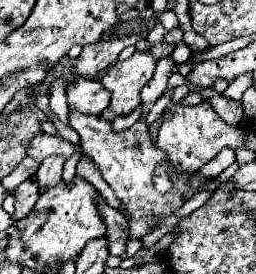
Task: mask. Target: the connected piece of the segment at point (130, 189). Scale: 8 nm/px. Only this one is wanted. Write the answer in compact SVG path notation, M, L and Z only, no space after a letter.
M163 57L157 61L157 69L153 79L143 87L141 91L141 119L125 129L123 133L113 133L111 123L103 121L97 115L79 115L79 113L69 113L69 123L71 127L81 135L81 147L83 151L95 161L95 165L101 169L103 179L109 183L109 187L115 191L115 197L121 201L125 213L129 215L129 237L131 239L141 239L143 235L151 233L157 229L169 215L173 215L177 209L183 207L189 197L189 179L193 179L195 173L185 175L185 171L173 171L173 191L161 193L153 187L153 171L157 169L157 163L165 163L165 153L155 147L149 127L145 125L145 117L153 103L161 97L161 93L167 89L167 79L173 69L175 61L173 57Z

